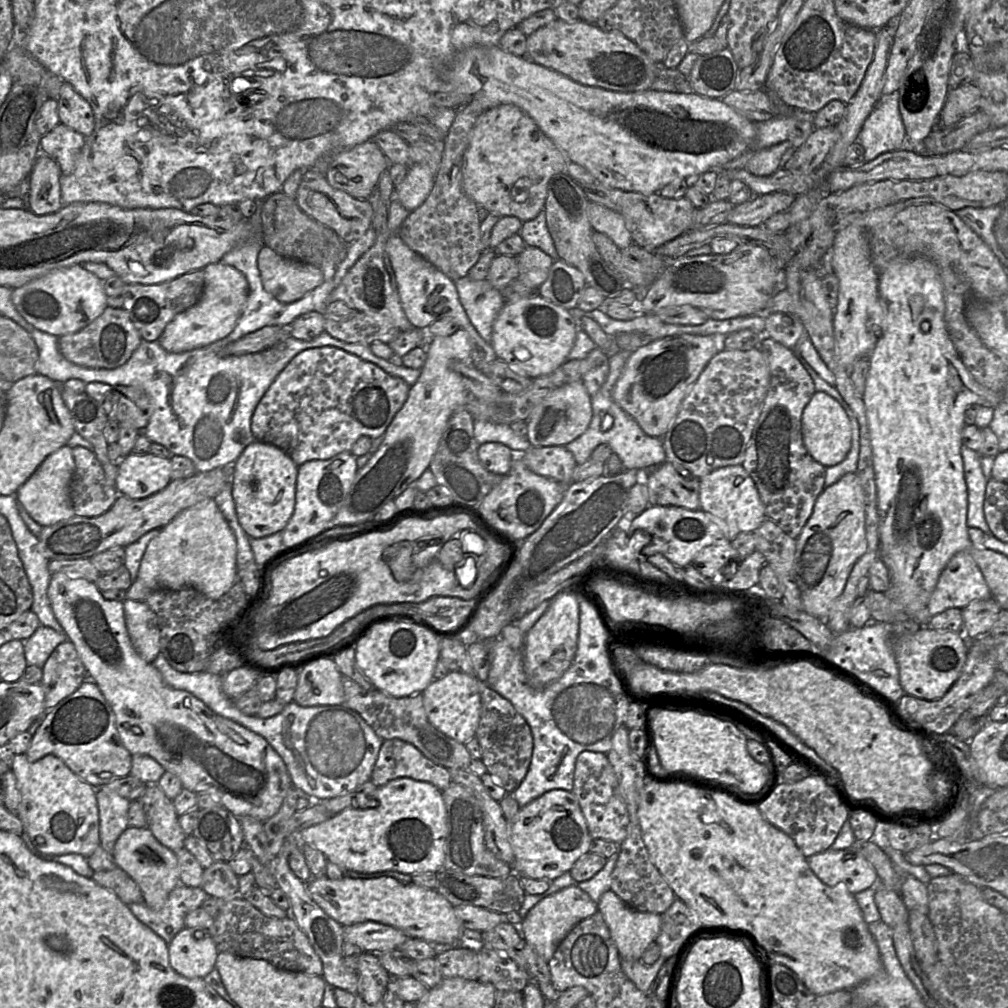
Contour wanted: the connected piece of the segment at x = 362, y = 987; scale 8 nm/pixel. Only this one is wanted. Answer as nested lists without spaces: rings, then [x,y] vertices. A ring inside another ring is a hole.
[[[363,952],[358,959],[359,998],[367,1004],[383,1002],[390,975],[375,953]]]

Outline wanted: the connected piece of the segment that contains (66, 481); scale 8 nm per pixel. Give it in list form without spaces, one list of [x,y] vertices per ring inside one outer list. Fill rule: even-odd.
[[[63,446],[49,455],[32,476],[18,489],[16,499],[28,514],[42,527],[52,526],[75,516],[70,484],[75,471],[72,448]]]

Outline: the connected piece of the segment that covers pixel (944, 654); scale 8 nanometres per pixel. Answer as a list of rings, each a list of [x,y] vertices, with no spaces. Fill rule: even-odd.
[[[928,626],[913,633],[897,635],[894,639],[894,652],[902,689],[906,694],[920,699],[940,699],[961,675],[967,651],[967,644],[957,632]]]

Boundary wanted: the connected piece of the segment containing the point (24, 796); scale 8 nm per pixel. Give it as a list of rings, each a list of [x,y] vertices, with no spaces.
[[[15,754],[11,770],[15,774],[20,792],[16,814],[22,822],[23,831],[28,834],[36,850],[46,855],[76,853],[89,857],[100,845],[96,788],[79,778],[53,754],[47,754],[34,762],[30,762],[25,754]]]

